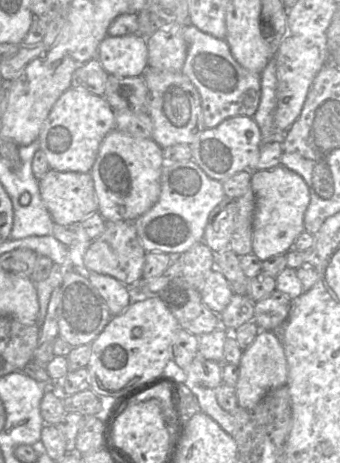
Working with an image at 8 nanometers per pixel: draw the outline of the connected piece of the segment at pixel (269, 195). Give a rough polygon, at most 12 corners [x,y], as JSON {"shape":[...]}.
{"shape":[[283,165],[251,172],[252,254],[286,254],[305,230],[304,179]]}

